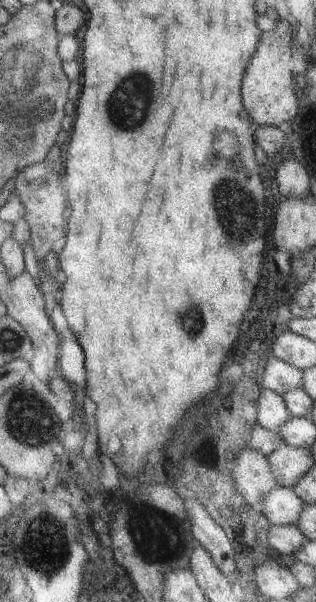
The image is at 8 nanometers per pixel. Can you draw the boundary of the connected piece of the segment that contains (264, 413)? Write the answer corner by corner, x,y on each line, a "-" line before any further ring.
261,390
259,392
259,400
257,404
257,426
277,432
279,426
287,420
291,420
293,416
287,412
289,408
285,406
281,394
271,392
271,390

